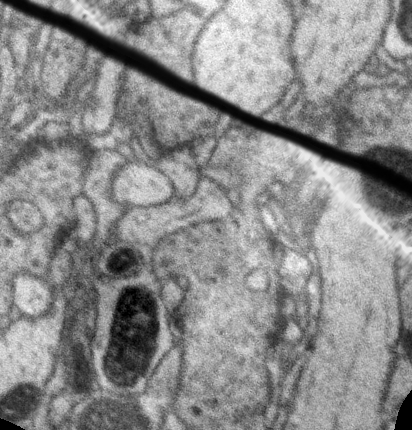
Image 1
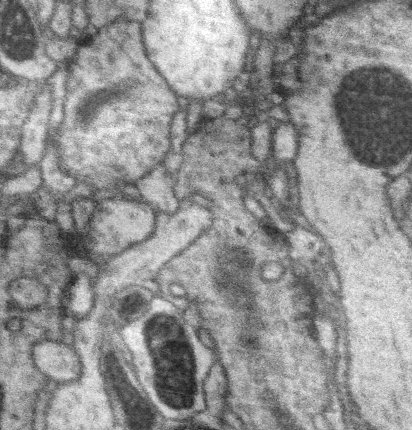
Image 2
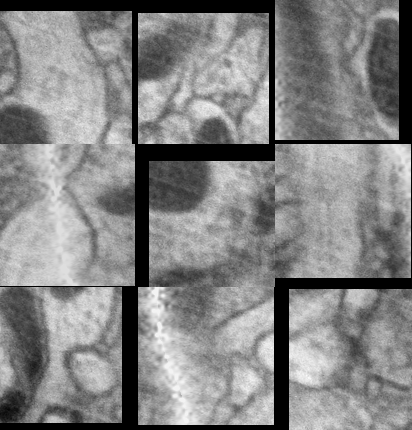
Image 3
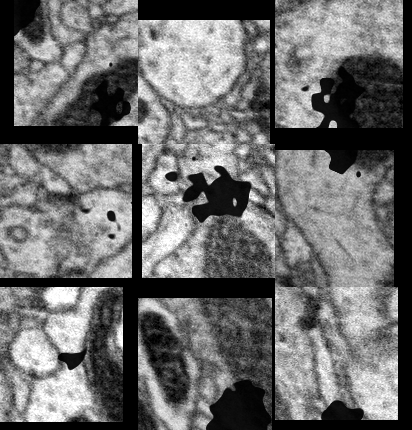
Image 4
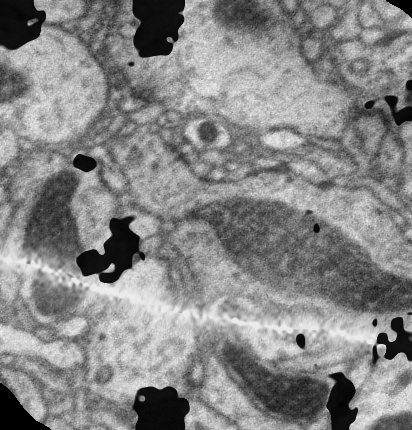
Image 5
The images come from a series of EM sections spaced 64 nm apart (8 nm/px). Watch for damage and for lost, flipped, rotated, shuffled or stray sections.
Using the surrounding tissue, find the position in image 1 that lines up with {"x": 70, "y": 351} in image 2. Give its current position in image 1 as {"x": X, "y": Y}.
{"x": 41, "y": 287}

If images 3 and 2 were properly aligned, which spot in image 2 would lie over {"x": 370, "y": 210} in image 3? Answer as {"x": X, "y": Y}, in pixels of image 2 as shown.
{"x": 342, "y": 338}

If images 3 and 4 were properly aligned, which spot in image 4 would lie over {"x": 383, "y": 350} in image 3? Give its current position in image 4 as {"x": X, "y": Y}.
{"x": 38, "y": 238}

